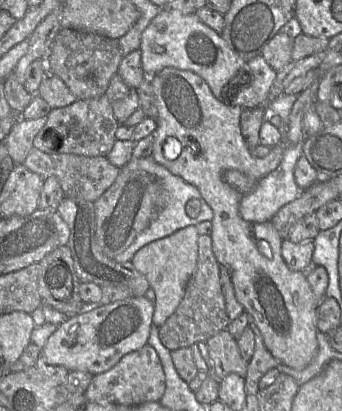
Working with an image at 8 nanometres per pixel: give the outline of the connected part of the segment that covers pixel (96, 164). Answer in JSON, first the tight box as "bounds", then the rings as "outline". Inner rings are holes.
{"bounds":[23,147,120,201],"outline":[[[33,147],[23,164],[30,171],[45,179],[54,176],[65,197],[74,200],[96,201],[115,181],[120,168],[112,165],[107,156],[88,157],[76,154],[49,154]]]}

